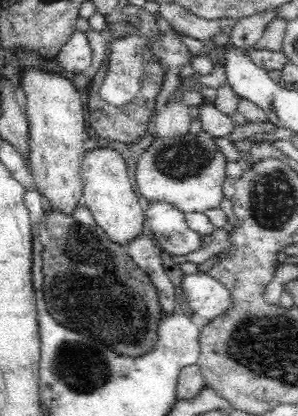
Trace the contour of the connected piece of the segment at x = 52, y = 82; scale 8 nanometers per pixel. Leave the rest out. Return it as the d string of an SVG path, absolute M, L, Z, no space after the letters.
M28 69L20 85L21 102L29 126L29 167L33 181L43 196L47 209L72 216L83 193L81 156L88 138L86 115L81 97L73 83L62 75Z

